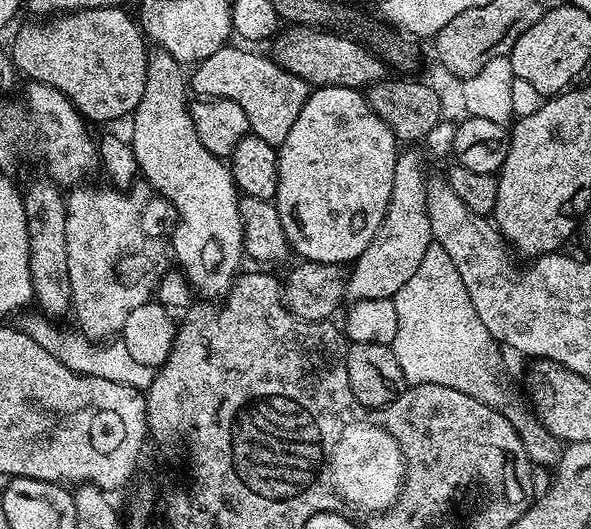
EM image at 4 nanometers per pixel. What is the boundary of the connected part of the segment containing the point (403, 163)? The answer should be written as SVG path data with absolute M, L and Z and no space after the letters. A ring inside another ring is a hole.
M409 148L400 153L395 164L395 175L392 181L391 200L379 232L372 238L361 257L352 263L347 274L347 294L354 303L375 301L380 298L392 299L399 292L412 274L419 268L427 248L434 245L431 232L431 220L427 220L427 200L425 183L427 173L416 149Z

